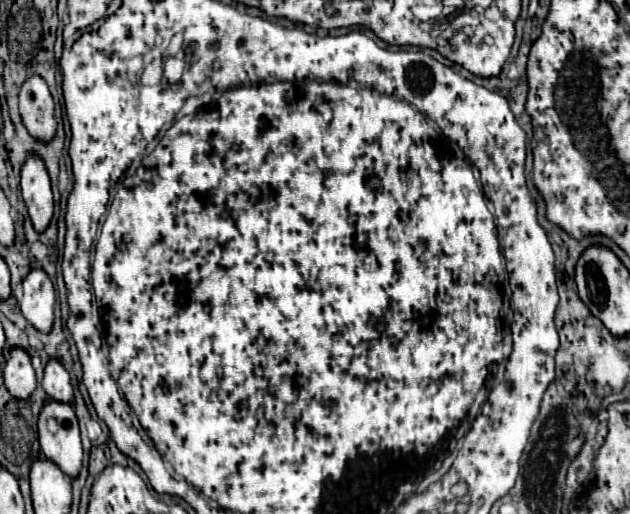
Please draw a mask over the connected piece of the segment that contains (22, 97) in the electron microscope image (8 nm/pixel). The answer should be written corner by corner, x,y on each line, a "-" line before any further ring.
31,75
19,91
19,113
27,131
39,139
49,141
55,135
57,121
53,117
53,97
41,75

